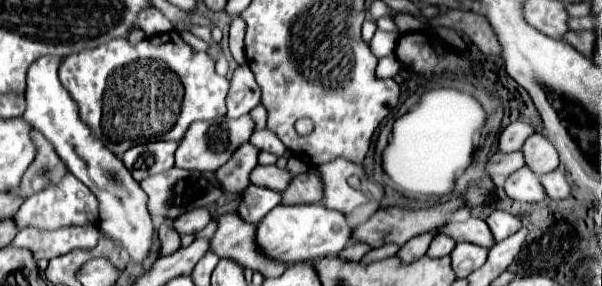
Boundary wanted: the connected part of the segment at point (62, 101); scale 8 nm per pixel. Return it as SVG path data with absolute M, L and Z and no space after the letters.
M41 57L29 67L29 85L25 91L27 109L21 117L53 143L59 157L67 163L67 169L95 193L99 199L101 231L119 241L127 249L131 261L139 263L147 257L153 239L153 221L147 211L147 195L125 169L121 159L113 155L79 119L75 101L71 101L69 93L59 81L59 65L61 61L57 57Z

